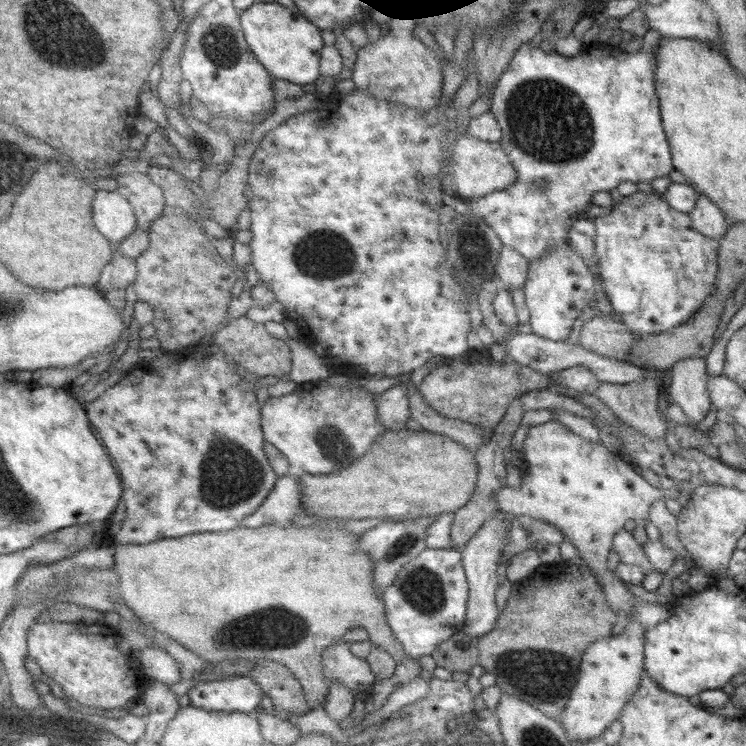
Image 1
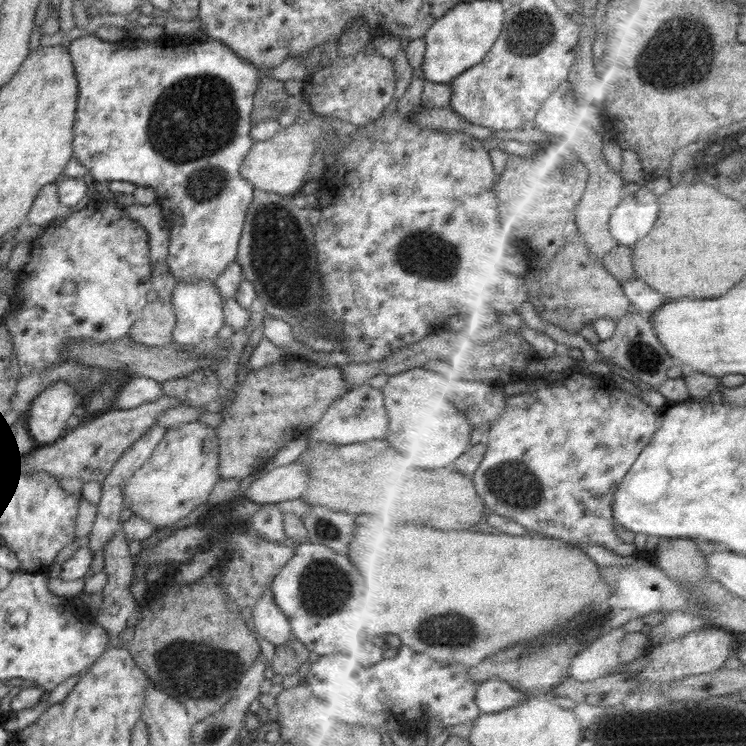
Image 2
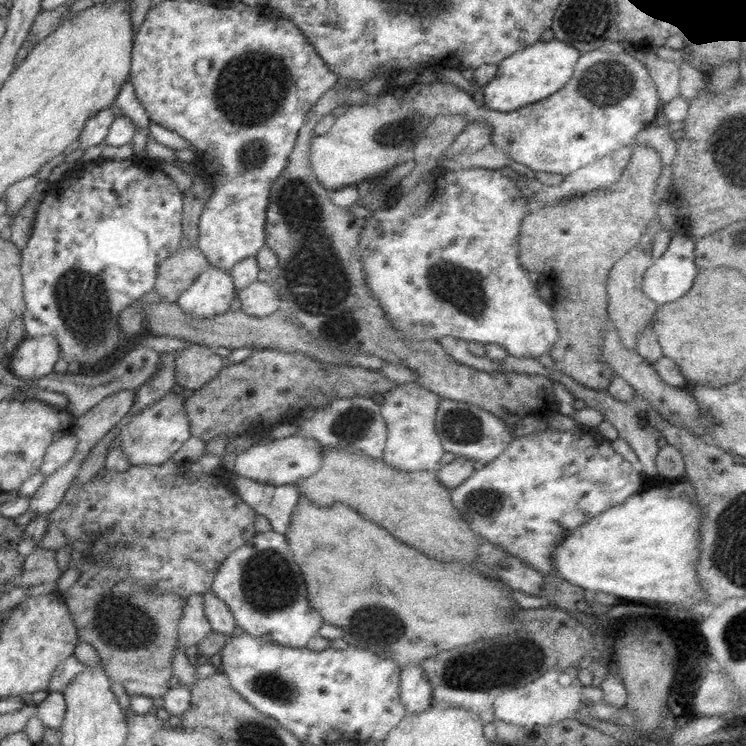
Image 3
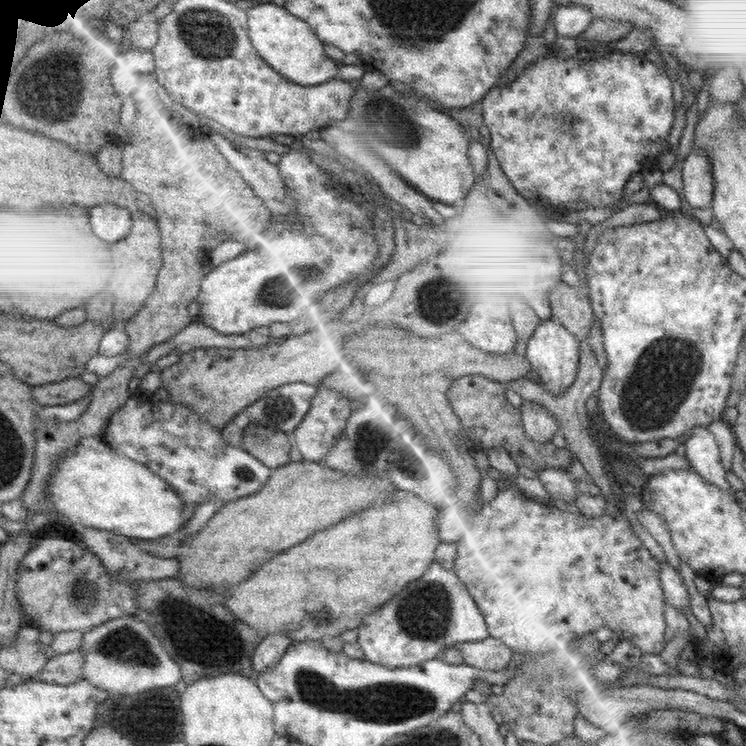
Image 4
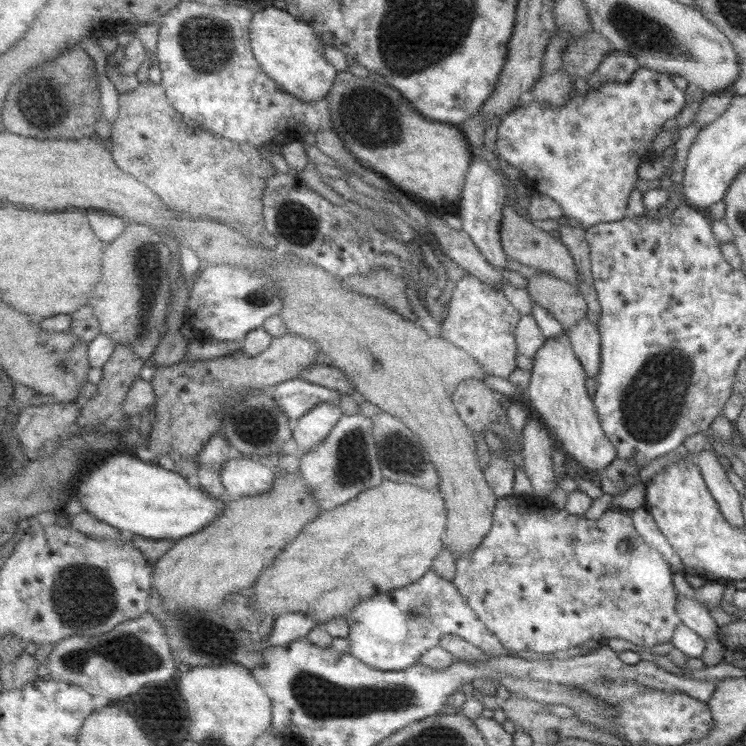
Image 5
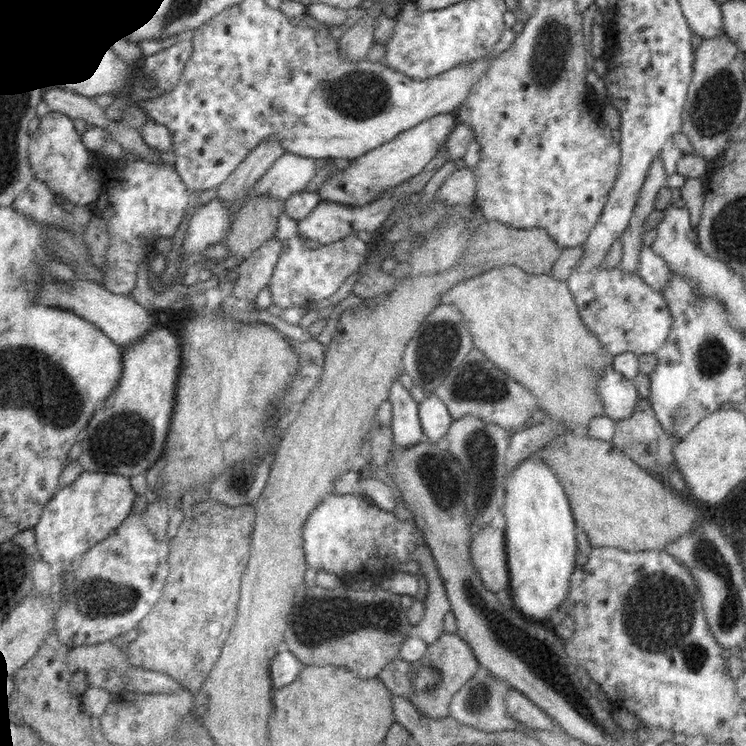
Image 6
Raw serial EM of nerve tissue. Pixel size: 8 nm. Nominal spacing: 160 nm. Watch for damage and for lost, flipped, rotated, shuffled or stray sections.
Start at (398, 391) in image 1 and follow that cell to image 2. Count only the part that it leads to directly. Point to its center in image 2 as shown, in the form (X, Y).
(356, 416)

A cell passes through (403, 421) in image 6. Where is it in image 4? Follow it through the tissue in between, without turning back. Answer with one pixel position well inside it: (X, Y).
(285, 408)

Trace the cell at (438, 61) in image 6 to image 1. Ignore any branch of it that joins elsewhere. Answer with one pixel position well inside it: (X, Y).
(716, 516)

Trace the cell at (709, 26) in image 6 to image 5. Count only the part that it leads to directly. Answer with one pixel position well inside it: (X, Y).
(735, 701)

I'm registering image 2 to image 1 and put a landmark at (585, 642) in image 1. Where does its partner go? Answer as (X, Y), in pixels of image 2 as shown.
(162, 637)

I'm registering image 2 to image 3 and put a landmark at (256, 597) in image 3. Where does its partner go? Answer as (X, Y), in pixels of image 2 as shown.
(314, 613)

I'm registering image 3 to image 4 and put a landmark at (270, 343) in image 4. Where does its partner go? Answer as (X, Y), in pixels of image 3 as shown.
(483, 366)

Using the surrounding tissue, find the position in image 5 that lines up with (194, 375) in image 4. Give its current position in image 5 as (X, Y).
(191, 372)

